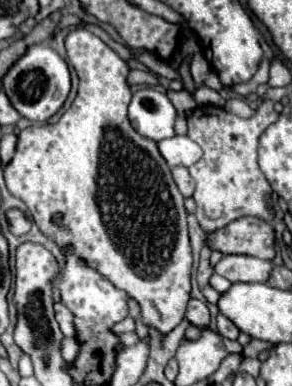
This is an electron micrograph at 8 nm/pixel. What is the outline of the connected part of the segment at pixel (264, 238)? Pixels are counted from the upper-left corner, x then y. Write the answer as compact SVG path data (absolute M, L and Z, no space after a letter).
M239 217L231 221L227 227L209 233L205 245L211 251L221 251L223 255L243 253L243 255L253 255L259 259L273 261L275 231L263 219Z

